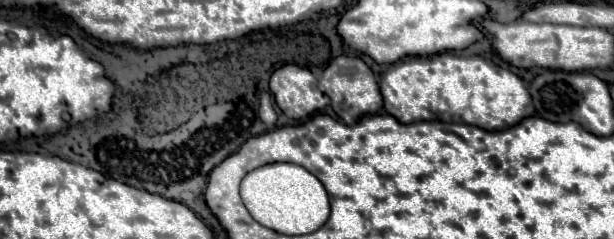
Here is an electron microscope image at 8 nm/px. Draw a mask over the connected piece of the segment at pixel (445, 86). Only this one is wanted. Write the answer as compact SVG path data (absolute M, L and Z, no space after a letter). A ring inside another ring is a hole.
M443 52L430 56L408 56L391 64L381 78L385 110L399 122L441 120L479 126L483 130L505 130L535 114L523 80L483 56Z

